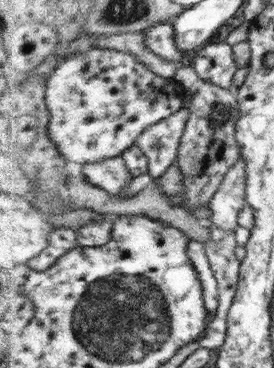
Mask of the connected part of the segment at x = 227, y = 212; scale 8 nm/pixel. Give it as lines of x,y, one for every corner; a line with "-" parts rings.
242,159
227,173
222,187
211,201
210,209
213,216
209,219
223,231
236,231
239,227
237,219
241,209
248,204
246,195
247,173
246,162

